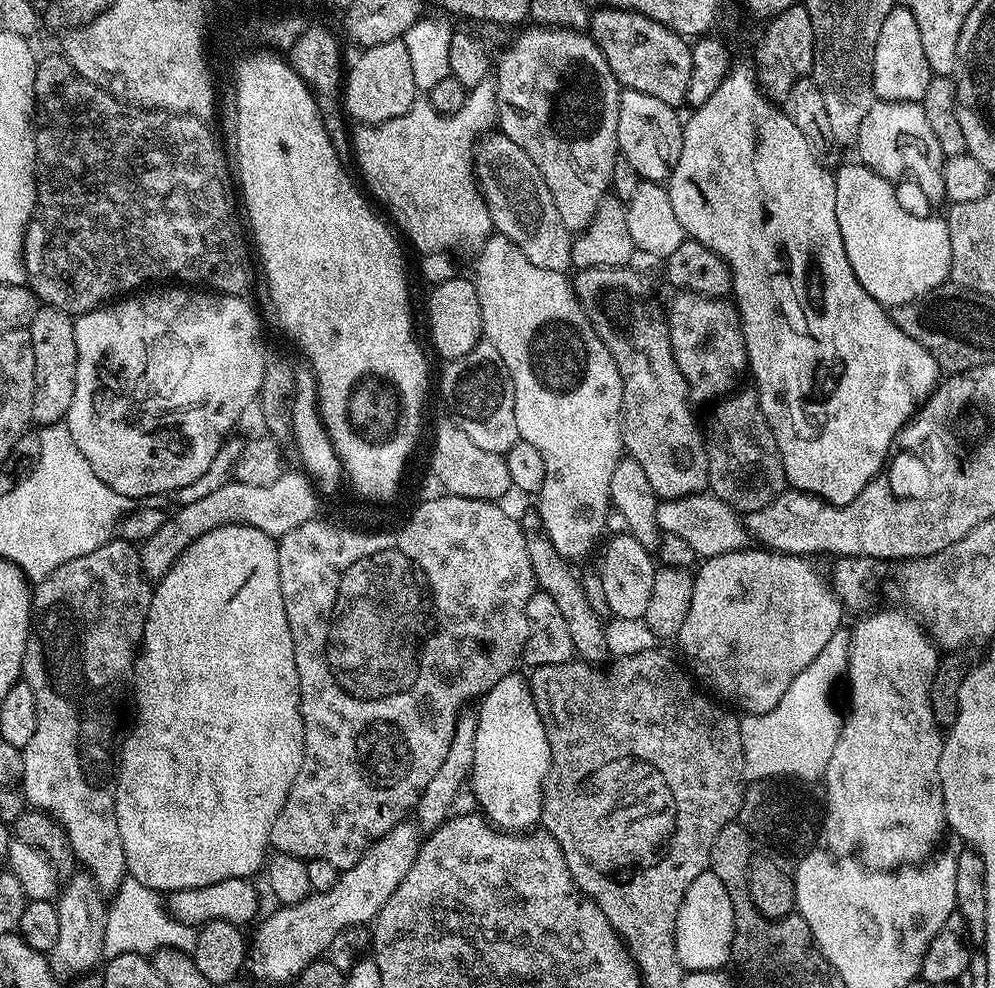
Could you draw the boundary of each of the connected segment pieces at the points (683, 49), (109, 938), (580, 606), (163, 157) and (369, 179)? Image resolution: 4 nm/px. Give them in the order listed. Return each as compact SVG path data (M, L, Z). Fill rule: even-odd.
M601 6L590 16L590 35L602 50L610 70L614 70L614 78L624 88L633 88L642 94L650 94L650 98L658 98L658 102L666 102L673 106L683 105L686 101L686 86L690 86L690 70L692 69L692 50L689 41L673 28L659 24L649 16L633 12L630 8L609 8Z
M128 875L124 878L118 890L111 895L107 909L106 936L103 938L105 959L134 954L150 956L161 948L180 947L180 928L187 924L169 915L161 895L134 877Z
M535 511L522 516L524 527L524 541L526 550L530 554L530 566L534 570L534 578L539 591L550 594L558 605L558 611L566 621L566 627L570 629L570 638L574 638L574 653L581 661L593 666L599 665L599 660L609 659L610 653L606 646L605 621L594 609L590 607L590 601L586 598L586 590L582 590L577 569L569 561L563 560L554 548L544 529L540 527L540 518Z
M63 54L56 56L48 56L45 60L41 59L36 65L36 73L34 74L34 98L36 99L36 114L34 117L34 128L36 138L36 208L32 211L32 218L28 222L28 228L24 232L24 270L27 276L27 287L31 288L36 294L37 301L43 302L49 308L57 308L63 312L67 312L69 316L75 318L84 312L92 312L95 308L101 307L105 302L111 301L113 298L119 297L121 294L132 294L137 290L143 289L147 280L164 280L160 282L183 282L188 286L203 286L205 289L221 293L225 296L243 296L247 297L248 287L252 284L252 272L248 269L248 252L250 256L250 248L244 245L244 236L240 233L240 228L236 225L236 216L232 213L232 204L228 201L228 192L224 189L224 184L220 179L224 176L224 156L220 153L220 144L216 141L216 136L207 128L205 121L199 116L188 116L184 112L162 112L150 108L141 108L135 104L130 104L112 96L106 90L102 90L98 86L94 86L94 82L90 82L86 78L82 78L82 74L78 74L78 70L74 70L74 66L70 66L70 62Z
M489 78L471 85L464 105L453 112L438 113L434 110L434 106L427 98L418 98L410 106L410 110L406 110L401 116L390 118L381 124L365 124L357 127L357 132L353 131L351 133L350 139L352 141L352 150L354 153L354 164L355 167L360 167L360 172L364 175L365 182L368 183L369 189L367 188L367 191L371 193L373 197L376 195L377 198L388 207L389 213L387 212L387 215L389 217L392 215L393 218L396 219L397 225L395 224L395 227L399 229L401 233L404 231L405 234L408 235L408 240L417 248L417 253L448 252L451 250L453 253L469 252L469 254L475 254L479 252L481 246L488 241L488 237L493 235L494 229L492 227L492 219L488 213L488 207L486 206L484 197L480 195L480 189L474 175L474 149L481 135L487 133L496 123L496 81L495 79Z

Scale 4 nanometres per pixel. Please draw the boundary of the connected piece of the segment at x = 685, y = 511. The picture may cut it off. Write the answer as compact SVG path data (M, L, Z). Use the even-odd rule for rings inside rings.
M711 494L660 500L656 506L656 517L661 533L678 534L678 538L686 541L700 558L747 549L750 544L748 530L744 527L741 513Z

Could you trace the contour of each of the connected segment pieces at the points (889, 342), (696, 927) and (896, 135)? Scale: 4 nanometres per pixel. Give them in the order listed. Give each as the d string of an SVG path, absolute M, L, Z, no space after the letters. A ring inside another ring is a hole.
M733 67L718 90L714 90L714 94L710 94L710 98L706 98L706 102L693 111L696 113L689 120L687 117L682 150L674 170L668 175L666 187L670 194L670 206L674 206L674 215L683 226L685 237L698 240L717 252L732 271L731 295L736 311L740 313L740 329L744 335L750 376L752 372L756 379L754 391L760 397L762 414L772 427L774 442L782 458L785 481L793 489L810 492L828 504L842 505L854 501L864 486L881 475L901 428L916 415L918 406L923 405L940 384L942 369L934 354L906 335L892 320L889 309L872 298L862 288L862 282L854 278L854 270L850 270L850 258L846 258L846 246L842 246L838 214L834 210L835 175L824 169L827 168L825 161L816 155L810 142L802 138L802 130L794 126L791 115L787 111L779 112L771 103L775 104L760 87L751 67Z
M711 870L698 874L694 882L686 890L682 904L678 906L676 919L676 957L681 969L688 972L715 972L725 967L732 959L732 939L734 938L734 906L730 906L730 894L726 894L726 886L718 882Z
M877 100L870 106L866 118L862 118L854 151L860 155L857 156L859 163L878 175L896 182L899 176L908 172L909 178L920 187L926 199L938 202L944 200L942 170L946 157L942 146L938 146L938 138L934 138L934 130L930 130L930 121L926 119L923 103Z

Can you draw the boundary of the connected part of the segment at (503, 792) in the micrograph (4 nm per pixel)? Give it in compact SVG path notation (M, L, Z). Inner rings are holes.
M519 674L503 676L490 691L484 693L479 704L478 734L474 738L474 766L470 787L476 795L479 811L489 824L506 832L520 834L541 823L544 780L550 766L550 742L546 738L544 723L536 709L529 681L525 677L523 680Z

